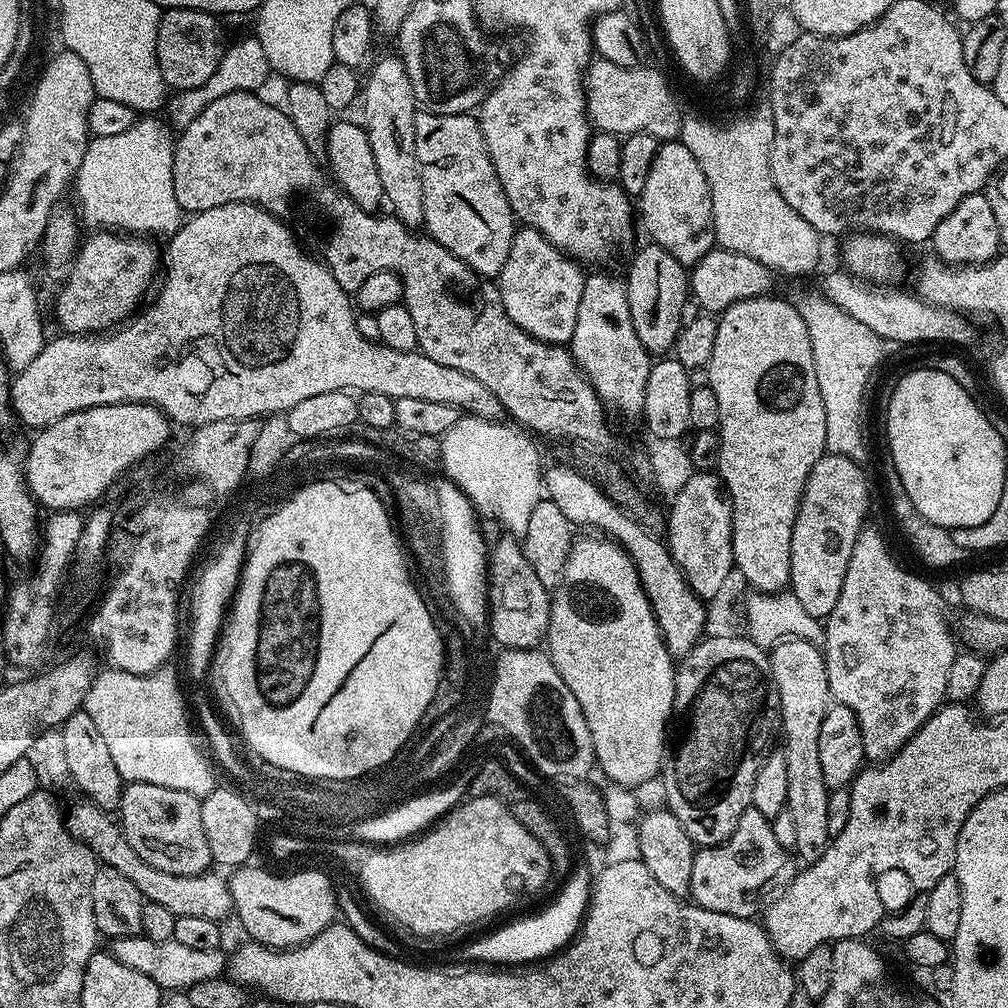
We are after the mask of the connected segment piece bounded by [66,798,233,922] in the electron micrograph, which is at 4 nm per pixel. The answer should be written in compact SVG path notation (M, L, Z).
M81 799L81 804L76 804L72 809L67 809L66 823L68 832L75 838L81 840L103 867L118 870L125 878L130 878L134 886L144 895L147 902L158 902L158 906L166 906L170 914L178 916L192 916L197 918L210 918L217 922L223 921L223 916L233 911L232 895L228 889L227 879L219 876L216 870L209 870L197 876L183 876L182 874L166 874L166 870L158 870L150 866L126 842L124 832L119 823L109 813L100 809L91 800Z

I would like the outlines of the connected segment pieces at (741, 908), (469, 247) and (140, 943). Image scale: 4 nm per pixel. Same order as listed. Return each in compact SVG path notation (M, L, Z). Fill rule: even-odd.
M751 807L742 814L742 818L730 834L730 838L726 838L720 844L696 848L694 866L690 866L690 896L699 908L750 920L789 884L797 871L797 861L790 855L789 849L783 848L778 842L778 838L774 838L772 821L766 819L762 814L758 814L758 810Z
M417 111L414 146L422 170L423 227L427 235L481 278L499 277L518 221L512 215L502 182L498 182L494 162L490 162L479 119L472 114Z
M141 934L112 940L110 951L114 958L118 958L118 962L122 962L122 966L130 966L130 970L146 974L146 978L150 978L161 990L187 990L198 986L200 982L219 980L226 972L226 952L223 947L214 950L193 950L173 939L166 942L150 942L150 938Z

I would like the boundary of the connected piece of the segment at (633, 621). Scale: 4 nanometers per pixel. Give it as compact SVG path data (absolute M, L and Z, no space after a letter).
M584 534L584 537L573 539L572 549L566 558L564 574L559 584L551 593L552 605L550 606L550 622L548 623L548 635L546 637L546 651L554 662L554 670L562 674L562 682L570 686L570 694L578 698L578 706L582 706L582 714L586 714L586 722L590 726L590 738L594 742L594 754L596 764L606 775L611 783L633 790L639 789L639 784L644 784L652 775L661 771L666 759L664 752L664 731L670 728L673 719L672 707L674 706L674 694L676 693L676 670L674 658L669 654L664 641L664 635L660 633L658 622L654 618L654 610L642 590L642 582L638 578L636 564L627 556L623 548L611 538L605 538L600 534Z

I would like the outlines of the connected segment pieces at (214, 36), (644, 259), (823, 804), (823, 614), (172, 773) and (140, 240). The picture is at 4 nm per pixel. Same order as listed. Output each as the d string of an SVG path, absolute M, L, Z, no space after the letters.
M169 8L161 15L158 26L158 66L169 89L175 91L194 89L209 81L222 60L226 39L215 15L189 8Z
M651 242L645 245L633 254L628 264L630 322L634 322L634 334L638 334L638 342L642 342L648 353L668 354L676 347L682 327L682 306L690 298L690 272L674 254L666 254L662 246Z
M786 638L771 649L769 660L771 662L772 677L775 678L776 689L779 690L779 706L781 720L782 750L786 758L786 775L789 777L787 786L787 812L790 813L796 829L796 839L793 851L801 863L813 864L825 853L831 841L827 829L826 809L829 805L829 788L822 778L822 766L819 765L818 735L822 726L822 718L831 701L829 694L829 678L823 651L812 643L800 638Z
M827 453L821 456L819 462L814 466L814 470L808 476L808 481L804 487L804 498L800 502L800 513L794 522L794 538L790 542L790 591L797 596L798 601L802 602L803 609L812 618L821 622L827 620L830 610L834 610L835 604L838 603L838 594L842 594L842 582L846 578L846 566L850 562L850 554L854 554L858 534L866 527L867 520L864 519L868 516L868 476L862 469L864 468L859 463L848 457L843 457L842 454Z
M165 666L150 674L130 674L119 670L101 671L86 694L83 711L90 714L102 733L106 747L118 774L129 784L146 782L150 786L166 786L166 790L186 790L201 798L209 796L218 786L217 773L209 757L200 753L196 740L192 737L192 728L188 725L190 712L184 709L184 696L180 693L180 684L176 681L176 672L172 666Z
M96 230L91 235L81 243L72 272L57 291L60 293L56 296L56 320L68 334L103 334L125 323L141 307L140 299L162 268L161 249L156 249L152 245L155 243L143 235L121 234L115 230Z

